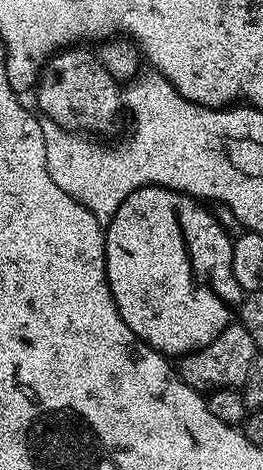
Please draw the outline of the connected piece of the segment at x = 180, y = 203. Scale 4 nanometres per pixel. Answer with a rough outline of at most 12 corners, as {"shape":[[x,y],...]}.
{"shape":[[135,189],[105,225],[121,319],[164,355],[213,343],[244,291],[190,193]]}

